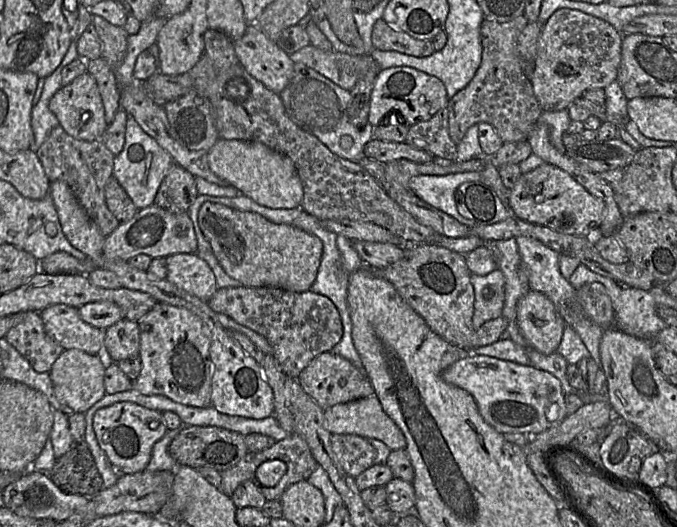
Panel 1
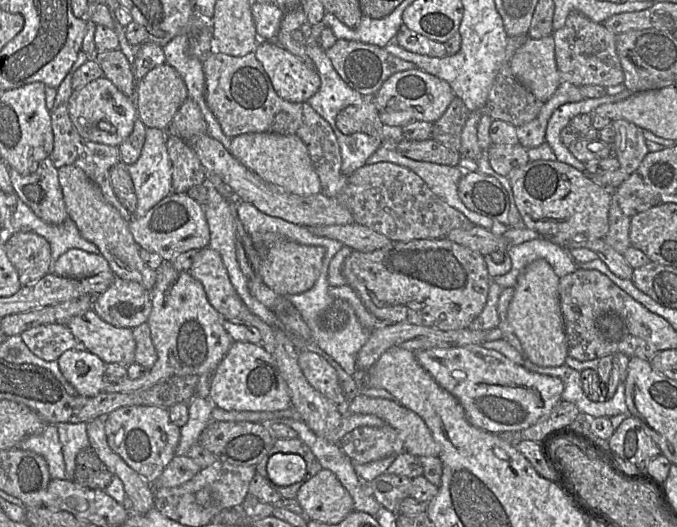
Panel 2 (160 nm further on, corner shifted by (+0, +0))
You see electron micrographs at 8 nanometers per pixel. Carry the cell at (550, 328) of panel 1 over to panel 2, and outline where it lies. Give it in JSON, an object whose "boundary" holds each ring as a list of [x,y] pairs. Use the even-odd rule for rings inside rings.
{"boundary":[[[538,259],[527,265],[519,274],[515,292],[507,310],[507,321],[528,359],[540,367],[558,367],[568,356],[567,336],[559,298],[560,278],[551,265]]]}

